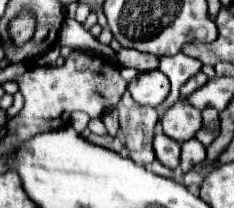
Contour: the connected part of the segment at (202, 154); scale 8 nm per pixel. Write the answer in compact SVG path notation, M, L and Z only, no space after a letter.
M190 139L186 143L182 143L182 171L188 173L190 169L194 169L196 165L202 165L202 161L206 159L206 147L196 141L196 139Z

